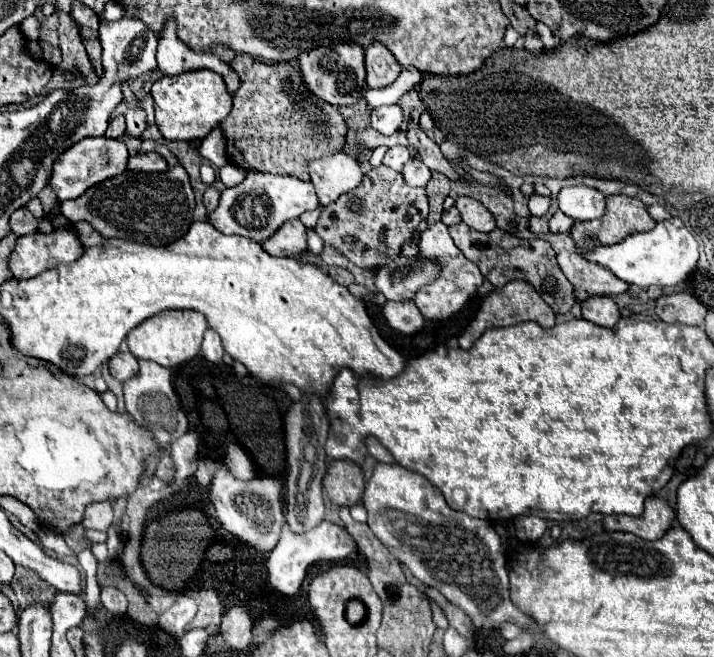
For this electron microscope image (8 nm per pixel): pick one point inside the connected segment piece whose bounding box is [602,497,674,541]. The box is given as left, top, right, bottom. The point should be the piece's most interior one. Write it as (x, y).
(657, 517)

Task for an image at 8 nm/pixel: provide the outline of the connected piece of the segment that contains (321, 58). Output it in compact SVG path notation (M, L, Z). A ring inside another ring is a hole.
M338 43L334 47L316 47L314 51L304 51L300 57L300 71L306 87L328 101L334 107L356 105L366 87L366 65L364 65L364 49L356 43Z

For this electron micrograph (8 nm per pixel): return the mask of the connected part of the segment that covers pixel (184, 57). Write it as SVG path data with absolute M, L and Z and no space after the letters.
M166 27L166 31L162 33L162 39L158 41L156 61L158 61L158 69L164 75L188 73L192 69L212 69L224 77L230 93L234 93L240 83L238 75L234 75L230 65L220 61L216 55L190 51L186 49L184 43L178 43L178 39L174 39L174 27Z

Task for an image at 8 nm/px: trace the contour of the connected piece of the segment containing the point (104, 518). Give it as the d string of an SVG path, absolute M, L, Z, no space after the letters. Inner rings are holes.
M100 501L100 503L92 503L86 507L84 513L84 527L86 529L96 529L96 531L106 531L114 521L112 515L112 503L110 501Z

